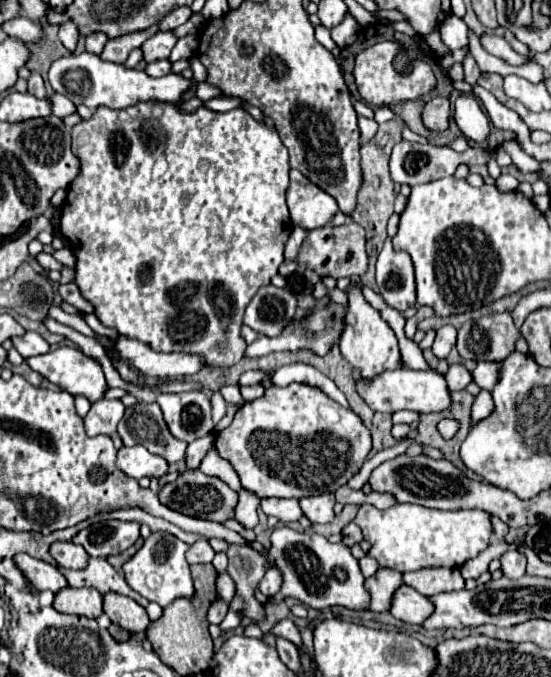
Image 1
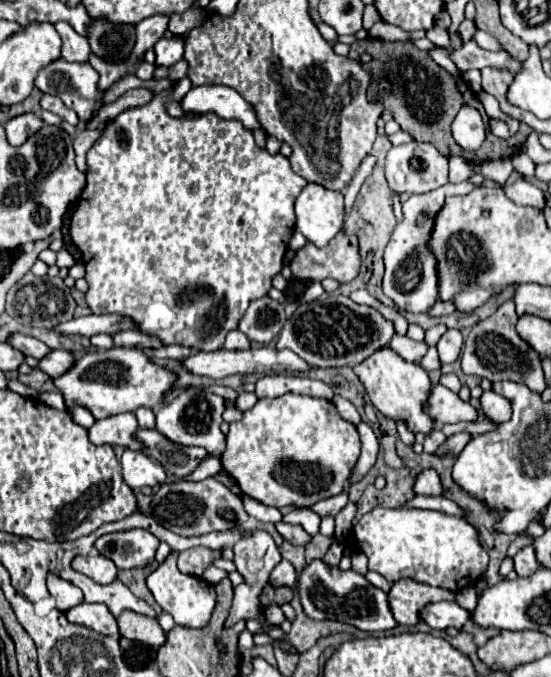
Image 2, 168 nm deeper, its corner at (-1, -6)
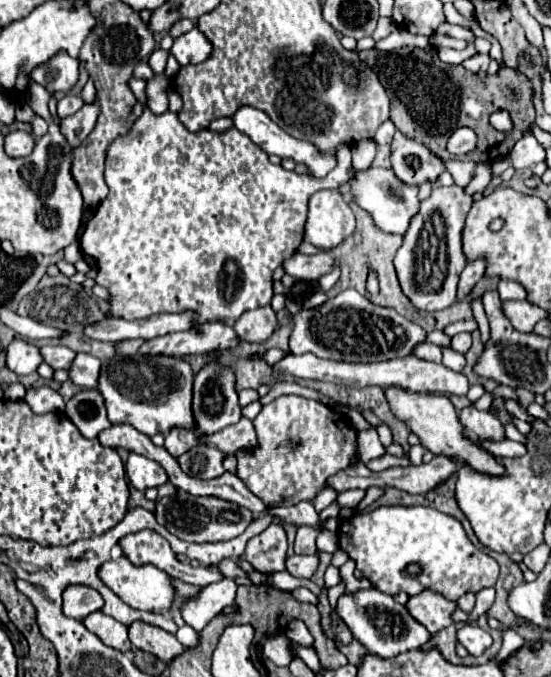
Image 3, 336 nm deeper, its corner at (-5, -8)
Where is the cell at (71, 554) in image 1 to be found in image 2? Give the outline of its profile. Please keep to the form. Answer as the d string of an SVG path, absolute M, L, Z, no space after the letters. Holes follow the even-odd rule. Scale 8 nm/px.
M90 555L90 557L76 557L72 561L72 567L84 575L88 575L90 579L94 579L100 585L108 585L112 581L118 579L118 569L114 565L112 559L102 557L102 555Z

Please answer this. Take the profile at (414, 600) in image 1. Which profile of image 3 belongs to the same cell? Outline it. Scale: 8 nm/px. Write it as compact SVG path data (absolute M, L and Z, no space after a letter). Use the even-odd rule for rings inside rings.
M465 623L458 630L457 639L470 655L482 655L492 645L492 637L486 631L482 631L476 623Z

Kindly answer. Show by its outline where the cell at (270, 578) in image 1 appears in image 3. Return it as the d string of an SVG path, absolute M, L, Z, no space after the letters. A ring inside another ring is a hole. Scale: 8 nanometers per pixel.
M292 555L286 559L286 571L300 579L310 579L318 567L318 555Z

